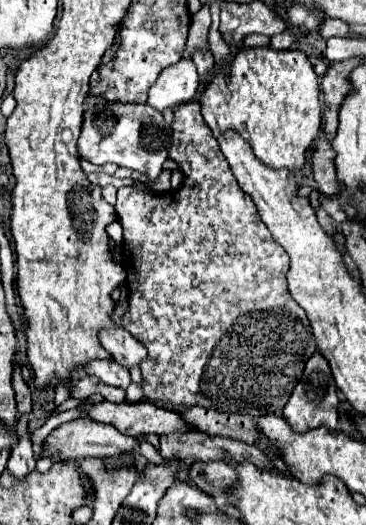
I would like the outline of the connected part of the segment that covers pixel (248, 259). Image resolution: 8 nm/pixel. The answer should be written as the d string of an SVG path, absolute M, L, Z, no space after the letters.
M194 99L186 105L182 105L182 113L174 113L172 133L174 133L174 145L170 147L170 157L182 167L184 171L184 183L178 191L168 191L160 195L148 195L148 193L136 193L134 187L120 187L118 189L118 201L114 205L118 213L118 221L124 227L124 247L122 247L122 265L126 269L126 285L128 285L128 311L122 317L124 329L130 331L146 349L148 349L148 361L140 365L142 379L144 379L144 397L150 401L166 401L172 407L204 407L204 409L216 409L226 413L240 413L250 415L254 419L266 417L266 415L280 415L286 401L290 399L296 383L304 375L306 361L316 353L316 343L312 335L312 327L306 319L304 309L292 301L292 295L288 291L286 273L290 259L286 251L272 239L266 225L260 221L260 215L256 211L254 201L240 189L236 177L232 175L218 141L210 133L210 127L206 125L202 113L200 113L200 101Z

